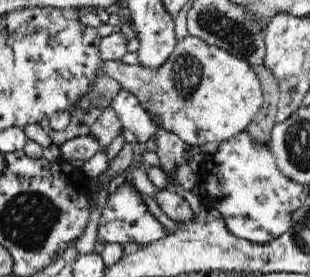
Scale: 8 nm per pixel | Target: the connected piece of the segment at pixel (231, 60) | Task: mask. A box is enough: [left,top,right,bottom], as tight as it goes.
[102,35,263,145]

